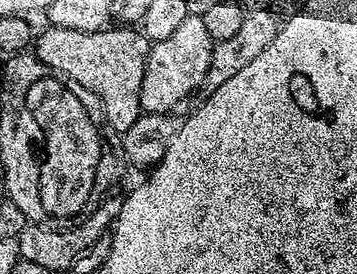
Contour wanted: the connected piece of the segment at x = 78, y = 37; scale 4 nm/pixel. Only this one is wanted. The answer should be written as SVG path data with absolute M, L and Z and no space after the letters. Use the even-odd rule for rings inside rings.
M55 26L47 27L40 37L38 34L34 38L33 52L46 69L66 79L84 94L92 93L99 100L99 109L103 112L104 119L111 124L112 131L115 135L121 135L129 131L129 127L133 127L133 123L141 115L139 91L149 42L142 37L138 28L111 28L69 31Z

